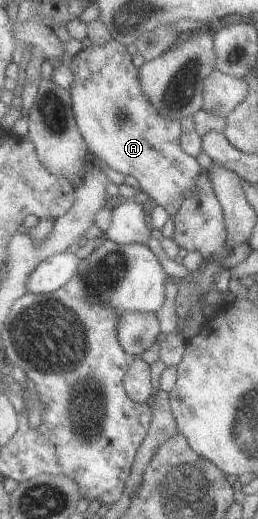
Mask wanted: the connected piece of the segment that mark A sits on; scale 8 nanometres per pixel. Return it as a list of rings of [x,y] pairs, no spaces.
[[[108,39],[102,46],[89,45],[83,48],[74,55],[74,58],[70,60],[67,67],[72,71],[72,82],[67,88],[69,92],[70,102],[72,104],[71,111],[73,112],[73,117],[75,120],[75,125],[77,126],[78,132],[85,142],[87,147],[87,152],[90,156],[99,158],[109,169],[114,172],[120,173],[123,176],[130,175],[132,178],[136,179],[136,182],[142,188],[142,191],[146,194],[148,199],[154,200],[155,204],[162,206],[165,212],[171,217],[176,209],[182,204],[182,201],[195,189],[195,178],[201,172],[201,168],[198,166],[198,162],[194,157],[188,156],[179,147],[179,136],[181,135],[181,130],[179,129],[179,121],[168,120],[162,118],[159,113],[155,111],[155,108],[147,101],[147,98],[142,94],[138,84],[137,67],[132,65],[130,61],[130,55],[126,51],[126,46],[120,44],[114,39]]]

